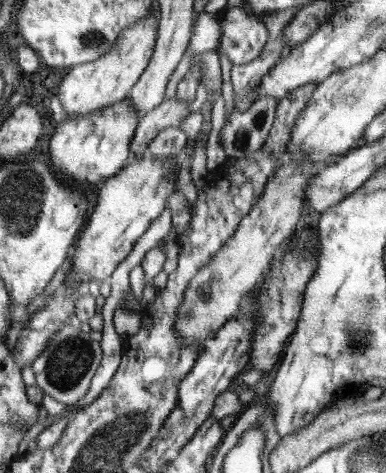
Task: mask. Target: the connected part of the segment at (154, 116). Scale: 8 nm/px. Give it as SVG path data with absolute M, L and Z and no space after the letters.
M172 97L142 116L139 127L136 129L136 136L133 137L131 154L144 155L147 152L148 144L151 144L162 129L179 128L181 119L191 114L189 105L177 102L175 97Z

